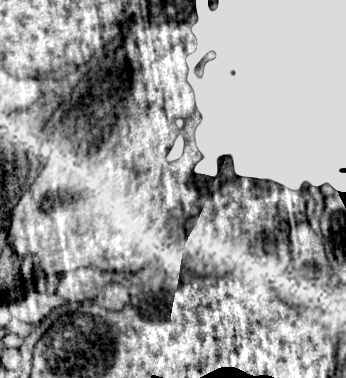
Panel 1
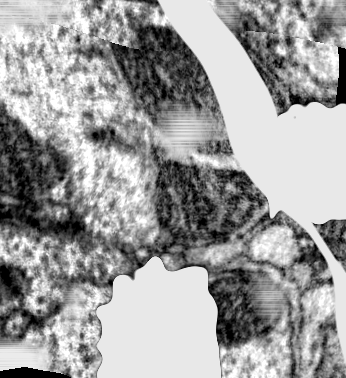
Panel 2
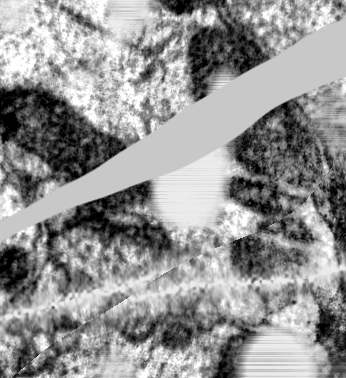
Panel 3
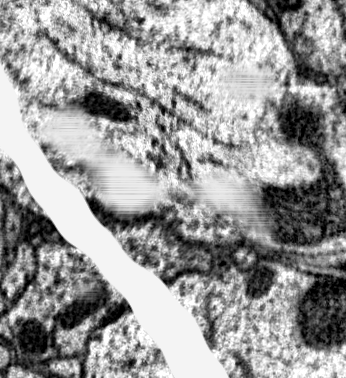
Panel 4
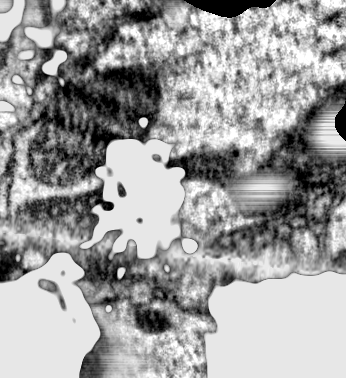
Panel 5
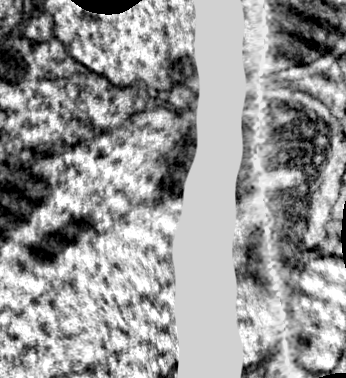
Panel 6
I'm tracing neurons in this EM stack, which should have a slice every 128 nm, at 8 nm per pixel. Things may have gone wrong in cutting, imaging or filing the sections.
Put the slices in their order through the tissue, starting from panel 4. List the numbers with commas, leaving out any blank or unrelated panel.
4, 6, 5, 2, 3, 1

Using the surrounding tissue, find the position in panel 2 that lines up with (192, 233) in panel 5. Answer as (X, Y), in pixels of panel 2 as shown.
(90, 206)

